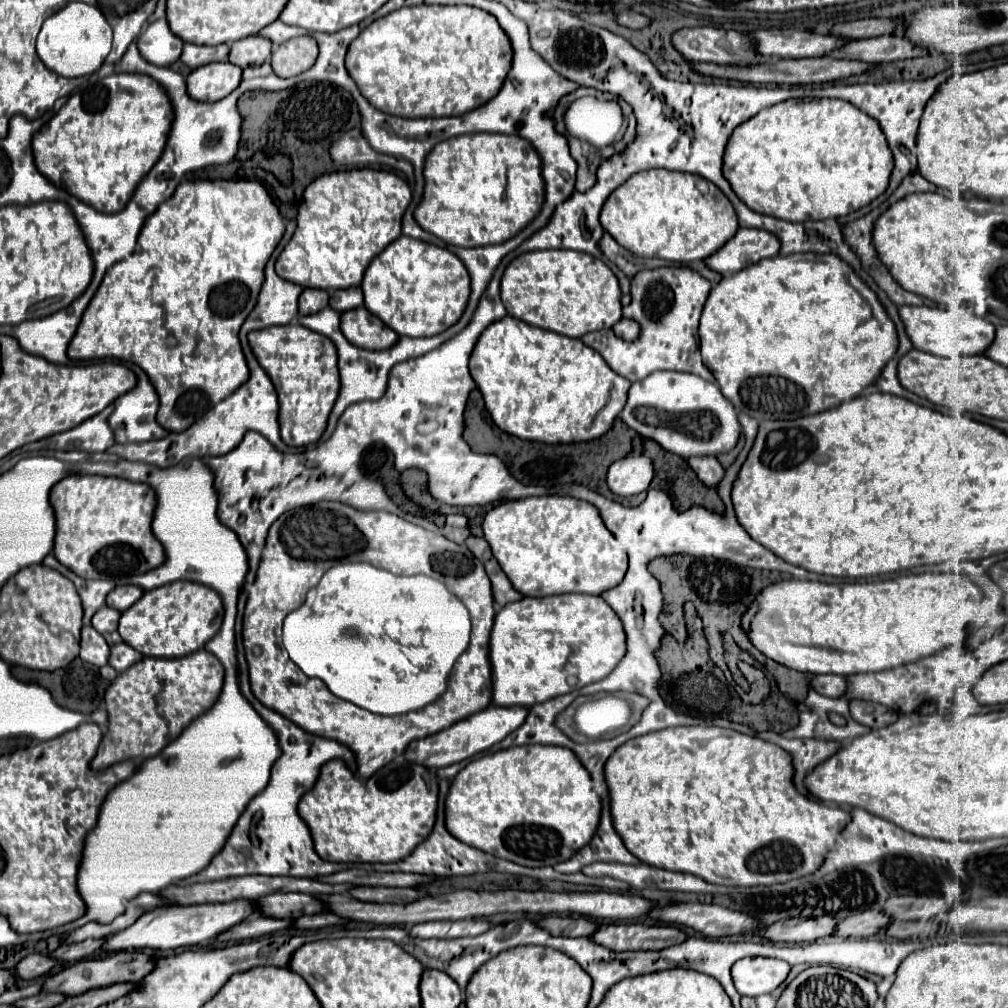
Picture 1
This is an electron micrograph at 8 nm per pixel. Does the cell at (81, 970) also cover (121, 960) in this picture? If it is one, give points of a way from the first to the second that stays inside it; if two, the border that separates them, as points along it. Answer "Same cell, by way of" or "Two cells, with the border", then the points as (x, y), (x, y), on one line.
Same cell, by way of (93, 965)

